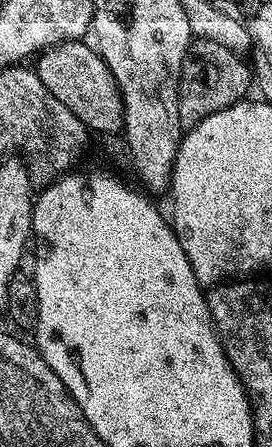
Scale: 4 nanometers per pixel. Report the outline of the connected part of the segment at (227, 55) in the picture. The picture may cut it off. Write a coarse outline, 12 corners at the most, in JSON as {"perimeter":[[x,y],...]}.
{"perimeter":[[200,37],[181,64],[182,126],[246,100],[249,65]]}

